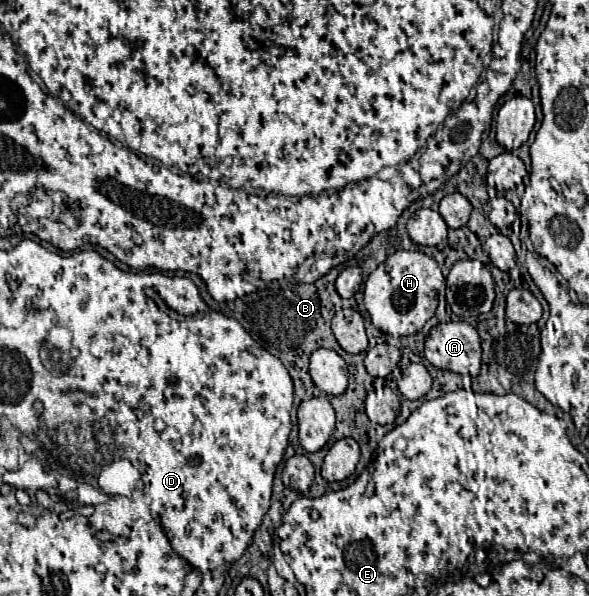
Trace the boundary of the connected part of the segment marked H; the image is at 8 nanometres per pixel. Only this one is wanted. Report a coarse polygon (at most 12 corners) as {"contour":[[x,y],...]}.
{"contour":[[396,251],[364,285],[372,325],[414,335],[444,275],[422,251]]}

